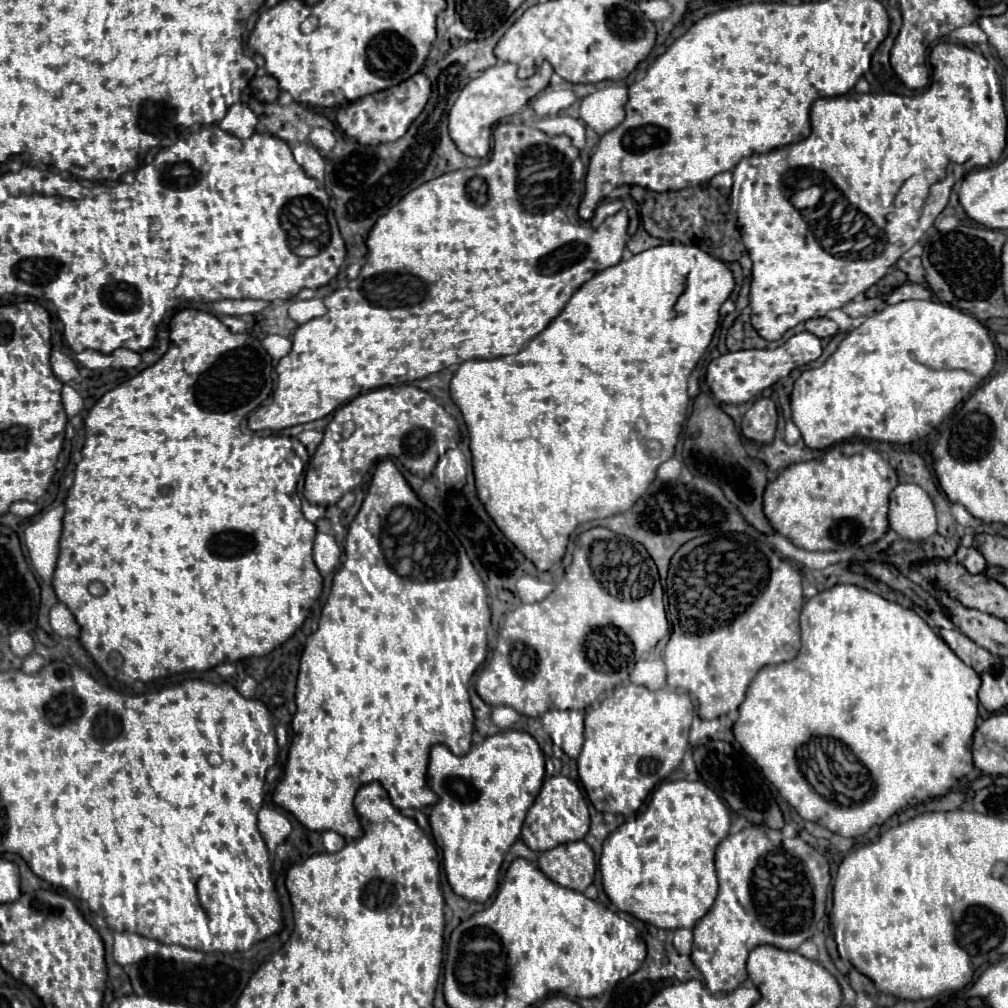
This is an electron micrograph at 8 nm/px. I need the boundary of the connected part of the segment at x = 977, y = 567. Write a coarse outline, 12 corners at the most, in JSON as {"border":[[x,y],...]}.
{"border":[[959,547],[955,557],[969,573],[987,567],[975,547]]}

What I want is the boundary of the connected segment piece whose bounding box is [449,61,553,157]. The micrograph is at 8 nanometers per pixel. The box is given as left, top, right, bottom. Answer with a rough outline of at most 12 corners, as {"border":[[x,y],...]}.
{"border":[[545,61],[519,79],[497,63],[449,111],[449,135],[469,157],[491,149],[493,125],[549,85]]}

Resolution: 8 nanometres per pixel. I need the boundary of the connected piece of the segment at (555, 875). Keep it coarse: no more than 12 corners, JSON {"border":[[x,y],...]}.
{"border":[[585,841],[539,855],[539,869],[561,887],[585,891],[595,855]]}

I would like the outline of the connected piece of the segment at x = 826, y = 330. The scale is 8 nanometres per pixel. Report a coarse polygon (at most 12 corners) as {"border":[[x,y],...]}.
{"border":[[819,317],[805,321],[805,329],[819,339],[833,337],[837,323]]}

